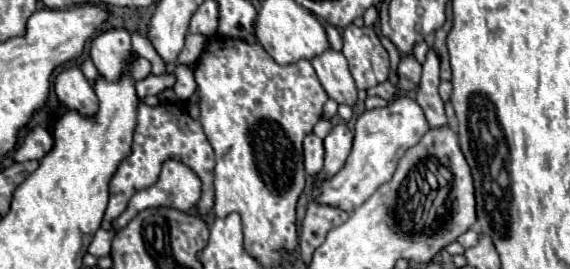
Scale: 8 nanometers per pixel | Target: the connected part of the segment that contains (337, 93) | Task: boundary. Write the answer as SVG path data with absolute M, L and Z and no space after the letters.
M328 50L312 60L312 66L320 78L320 84L324 92L336 102L336 104L348 104L354 106L358 102L356 96L356 84L350 74L348 62L342 52Z

